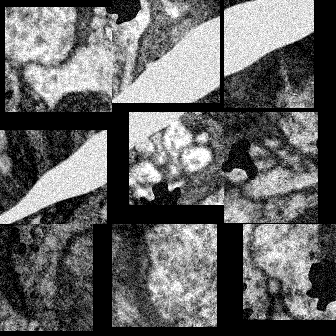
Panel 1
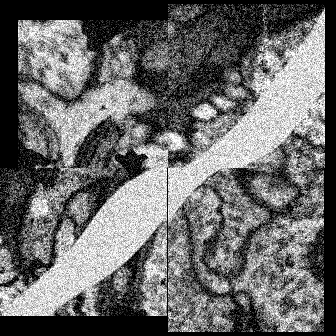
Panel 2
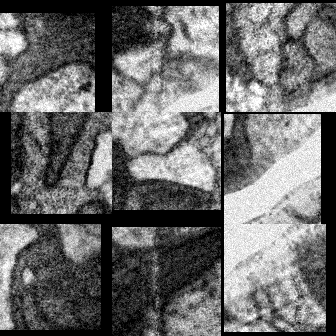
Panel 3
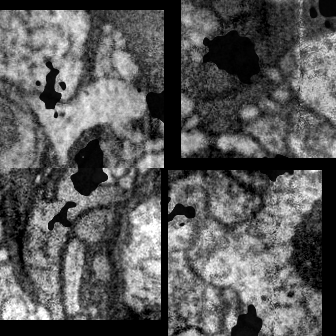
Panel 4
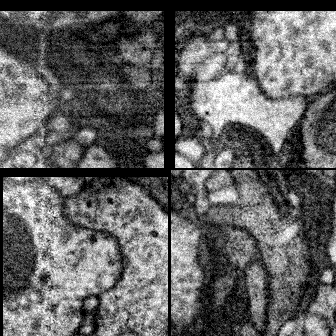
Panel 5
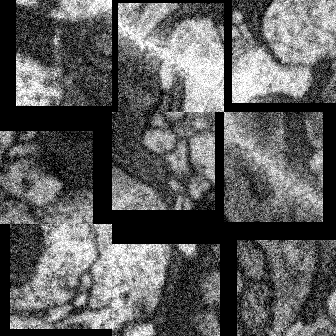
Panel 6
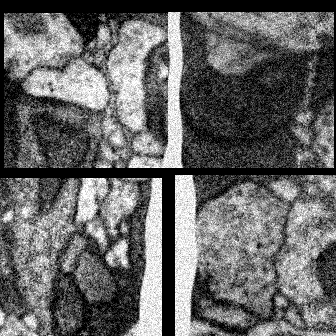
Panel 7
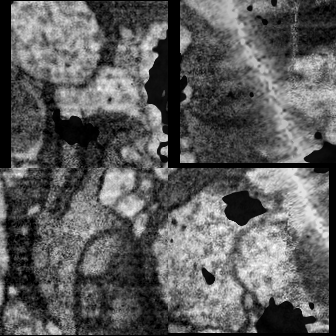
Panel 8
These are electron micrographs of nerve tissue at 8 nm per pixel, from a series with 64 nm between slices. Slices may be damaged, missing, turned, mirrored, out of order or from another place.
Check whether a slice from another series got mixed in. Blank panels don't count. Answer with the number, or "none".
none

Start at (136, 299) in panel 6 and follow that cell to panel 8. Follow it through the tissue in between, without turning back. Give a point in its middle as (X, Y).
(189, 252)

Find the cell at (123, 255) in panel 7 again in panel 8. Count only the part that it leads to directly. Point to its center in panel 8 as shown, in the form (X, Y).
(139, 229)

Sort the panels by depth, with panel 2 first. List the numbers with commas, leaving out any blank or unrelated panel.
2, 4, 5, 1, 8, 6, 3, 7

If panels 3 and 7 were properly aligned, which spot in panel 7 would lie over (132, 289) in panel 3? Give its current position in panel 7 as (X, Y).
(281, 86)

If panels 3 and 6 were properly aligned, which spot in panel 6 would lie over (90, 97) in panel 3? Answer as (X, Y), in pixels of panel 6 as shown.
(73, 219)

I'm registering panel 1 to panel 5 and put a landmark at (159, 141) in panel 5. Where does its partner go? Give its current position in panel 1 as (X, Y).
(203, 133)

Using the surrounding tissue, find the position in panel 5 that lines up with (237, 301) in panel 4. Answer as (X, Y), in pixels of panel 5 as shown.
(87, 308)

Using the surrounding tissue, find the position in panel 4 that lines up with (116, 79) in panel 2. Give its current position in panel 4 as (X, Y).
(108, 82)

